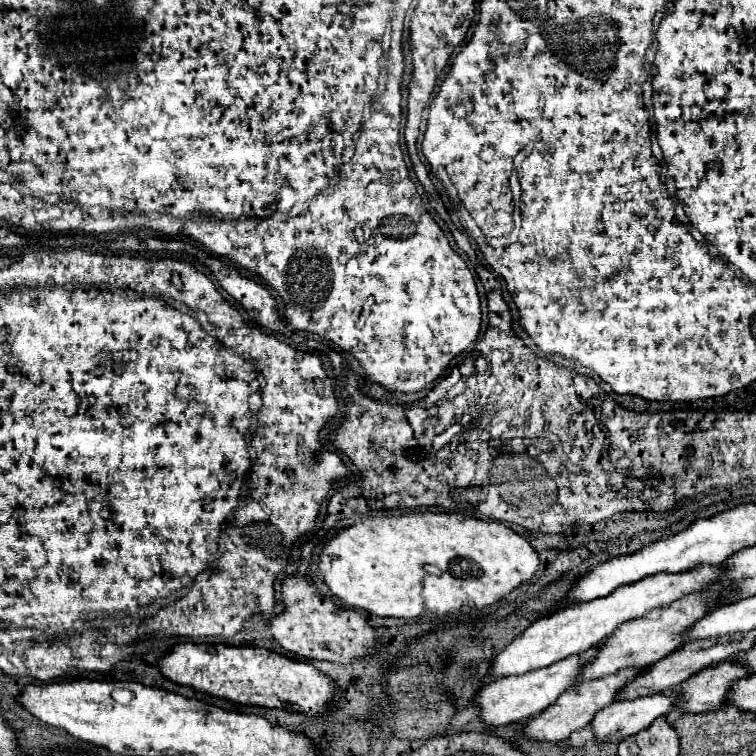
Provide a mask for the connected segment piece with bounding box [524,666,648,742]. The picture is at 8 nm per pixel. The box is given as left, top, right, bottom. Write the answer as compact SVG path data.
M636 666L636 668L622 668L616 674L610 674L606 678L596 678L596 680L586 680L580 686L574 686L572 690L568 690L568 694L562 694L556 700L556 706L544 710L544 714L540 714L534 720L528 720L524 726L524 732L528 738L532 740L540 740L540 742L560 742L566 740L574 730L584 728L590 724L590 720L594 718L594 714L602 708L606 708L608 704L612 704L620 690L630 684L636 676L640 676L648 666Z

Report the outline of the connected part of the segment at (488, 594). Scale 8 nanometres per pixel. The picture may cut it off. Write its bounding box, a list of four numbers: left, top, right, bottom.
[320,512,540,618]

